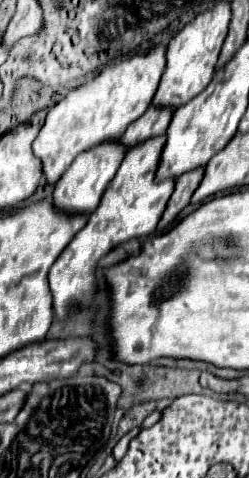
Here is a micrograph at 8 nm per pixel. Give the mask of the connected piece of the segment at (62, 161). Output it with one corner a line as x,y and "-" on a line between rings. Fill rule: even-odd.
155,45
145,55
135,55
103,67
95,79
71,89
55,107
51,107
43,129
33,141
33,155
41,159
47,181
57,183
79,153
103,141
119,139
129,123
139,119
151,105
163,69
165,45

